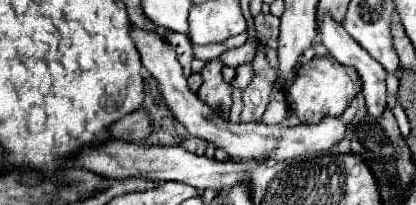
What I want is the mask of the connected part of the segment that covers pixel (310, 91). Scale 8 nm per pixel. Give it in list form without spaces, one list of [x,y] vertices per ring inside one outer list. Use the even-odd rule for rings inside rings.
[[[314,56],[310,62],[306,62],[294,80],[288,86],[288,94],[294,104],[294,114],[302,124],[318,124],[326,116],[342,116],[342,112],[350,106],[352,98],[362,90],[362,84],[358,82],[358,74],[350,70],[350,66],[342,66],[330,56]]]

